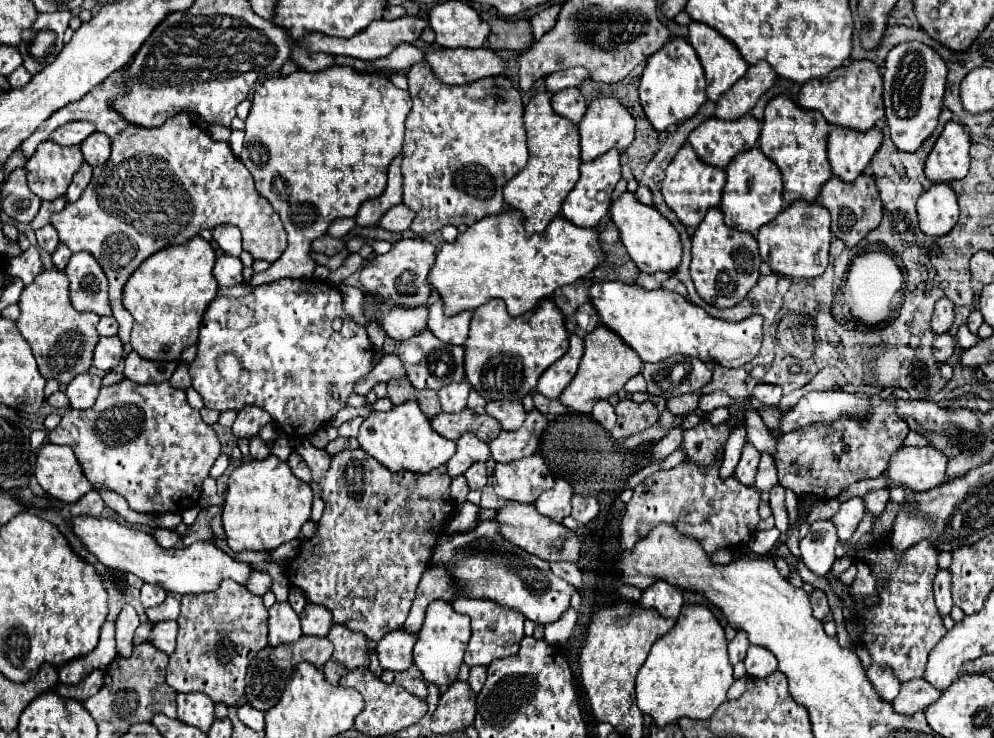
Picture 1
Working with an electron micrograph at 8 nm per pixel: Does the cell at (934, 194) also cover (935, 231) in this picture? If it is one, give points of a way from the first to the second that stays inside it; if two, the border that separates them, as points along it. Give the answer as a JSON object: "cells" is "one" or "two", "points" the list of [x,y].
{"cells":"one","points":[[929,199]]}

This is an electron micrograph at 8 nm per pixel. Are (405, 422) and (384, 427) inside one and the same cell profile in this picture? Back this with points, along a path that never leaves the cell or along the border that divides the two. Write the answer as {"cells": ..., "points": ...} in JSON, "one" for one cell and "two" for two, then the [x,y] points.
{"cells":"one","points":[[398,417]]}

